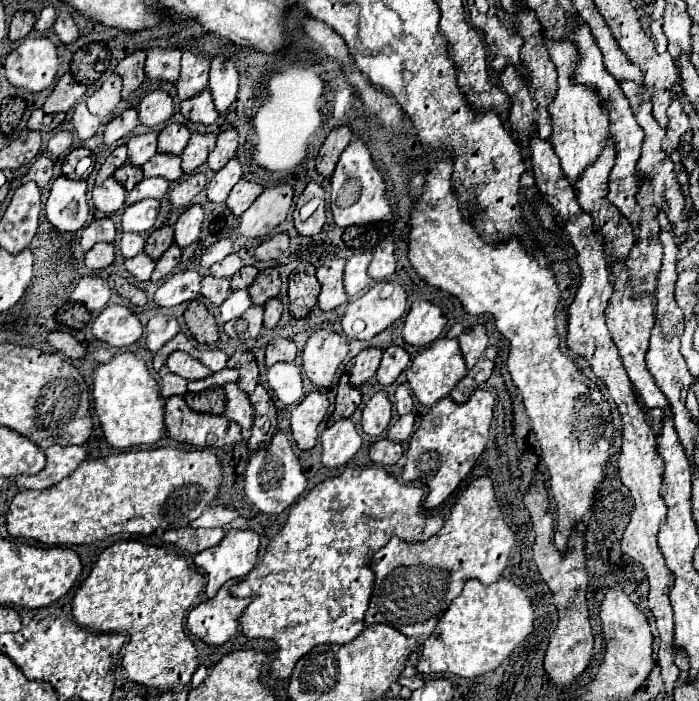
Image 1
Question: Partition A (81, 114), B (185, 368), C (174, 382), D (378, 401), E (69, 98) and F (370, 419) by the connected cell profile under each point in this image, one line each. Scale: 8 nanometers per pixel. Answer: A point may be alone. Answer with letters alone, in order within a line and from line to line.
A
B
C
D F
E

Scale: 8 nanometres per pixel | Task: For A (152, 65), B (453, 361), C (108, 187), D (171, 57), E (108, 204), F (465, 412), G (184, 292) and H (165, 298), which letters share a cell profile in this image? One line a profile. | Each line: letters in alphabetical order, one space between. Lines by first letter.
A D
B
C E
F
G H

